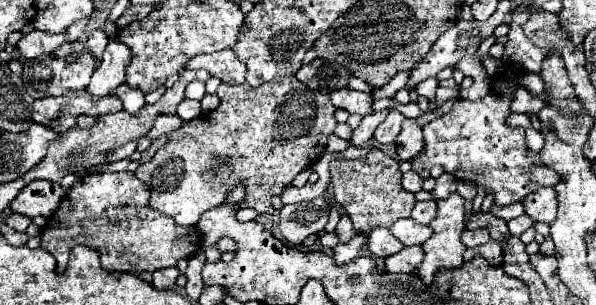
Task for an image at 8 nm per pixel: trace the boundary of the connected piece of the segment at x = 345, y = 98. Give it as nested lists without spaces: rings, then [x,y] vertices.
[[[336,89],[330,93],[330,99],[336,107],[346,109],[348,113],[358,113],[358,115],[370,115],[372,113],[372,97],[368,93],[360,93],[354,89]]]

